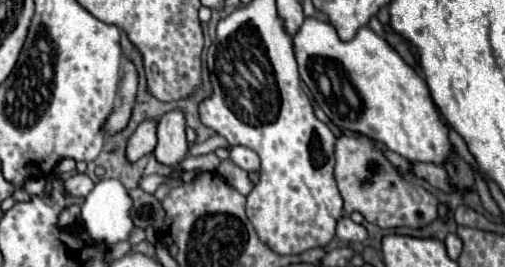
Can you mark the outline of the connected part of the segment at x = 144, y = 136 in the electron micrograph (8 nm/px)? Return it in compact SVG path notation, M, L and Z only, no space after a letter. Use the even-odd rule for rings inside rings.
M145 120L135 130L127 146L127 156L131 162L139 160L145 154L151 154L157 146L157 120Z

